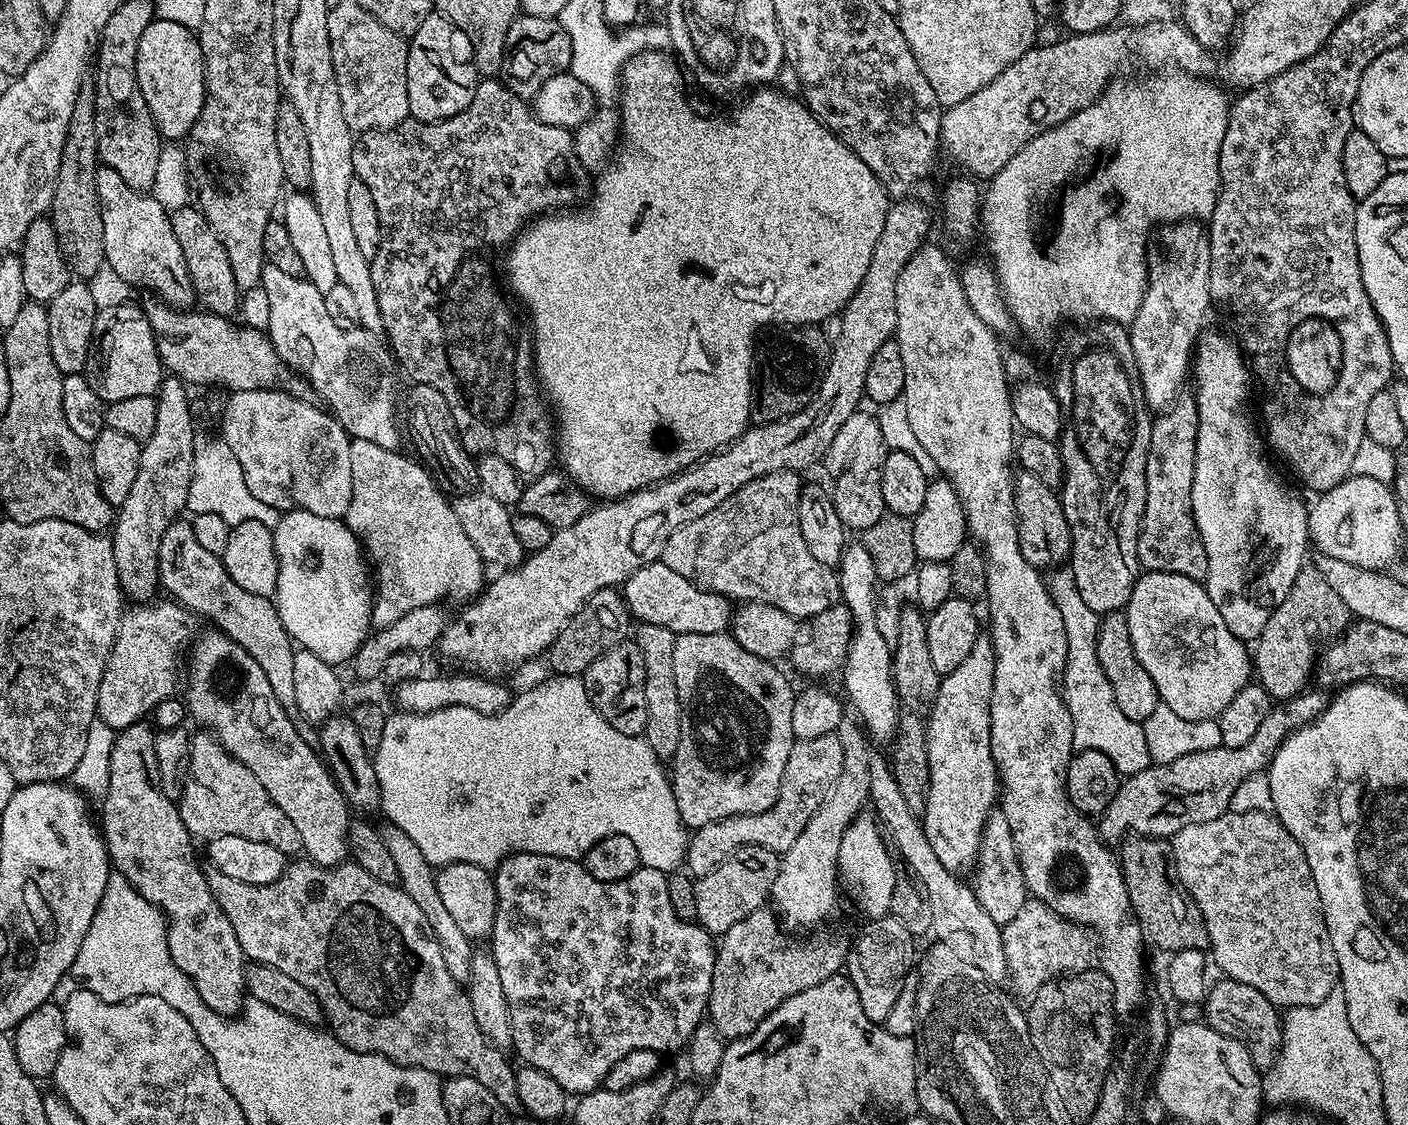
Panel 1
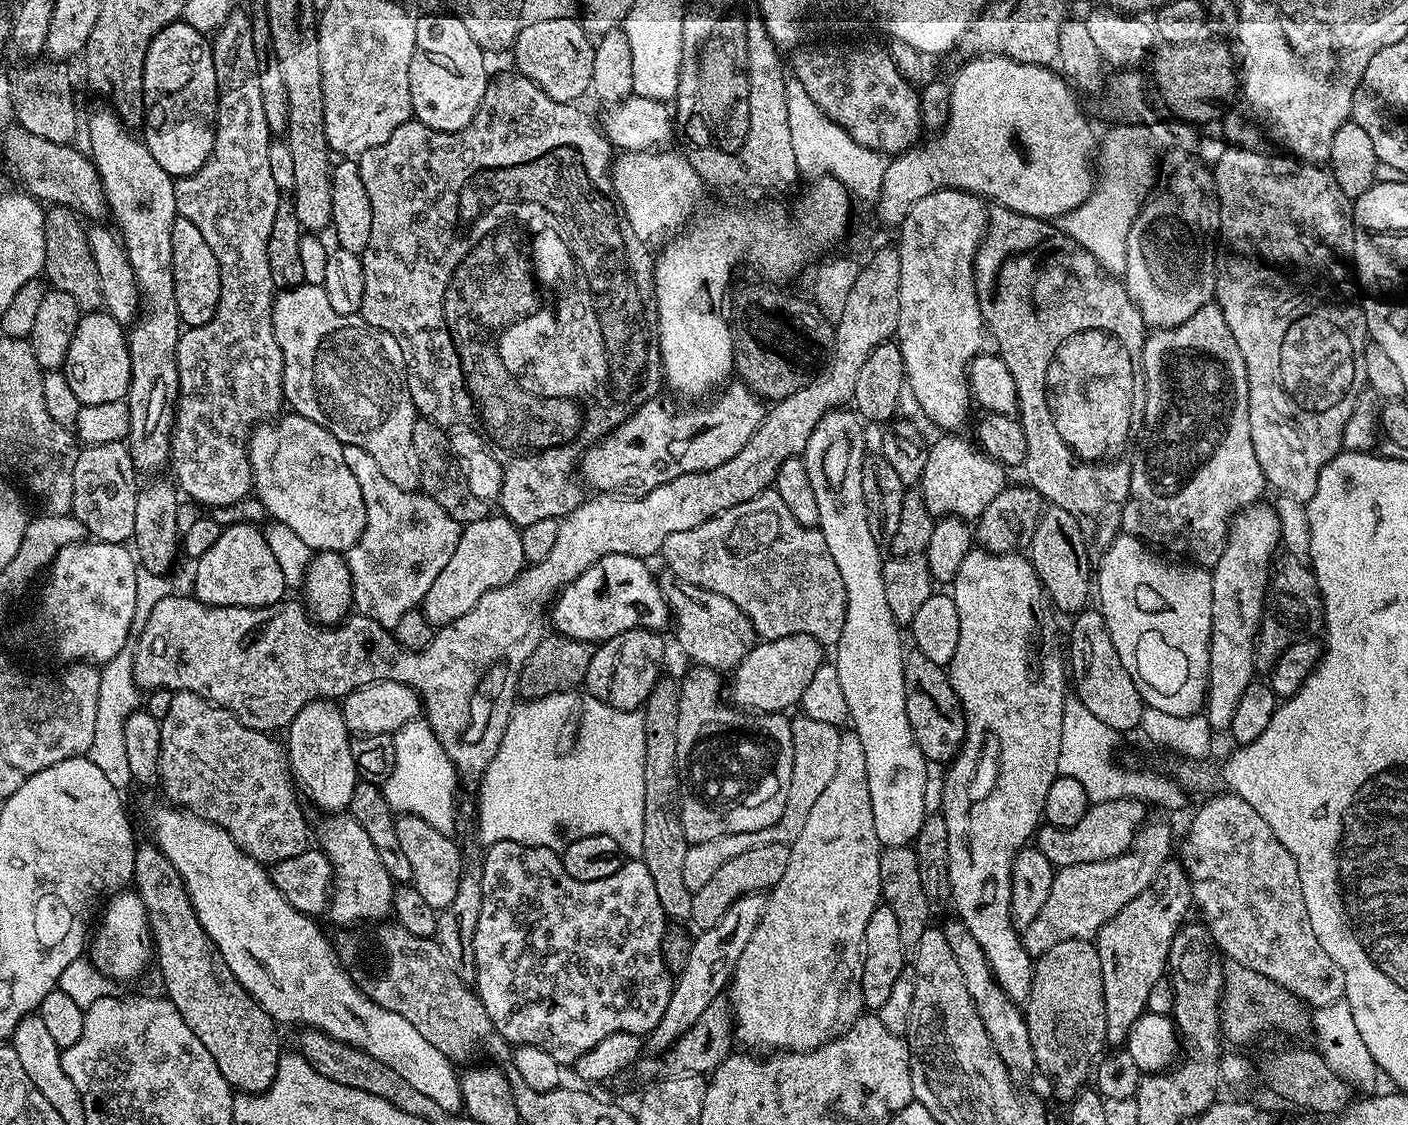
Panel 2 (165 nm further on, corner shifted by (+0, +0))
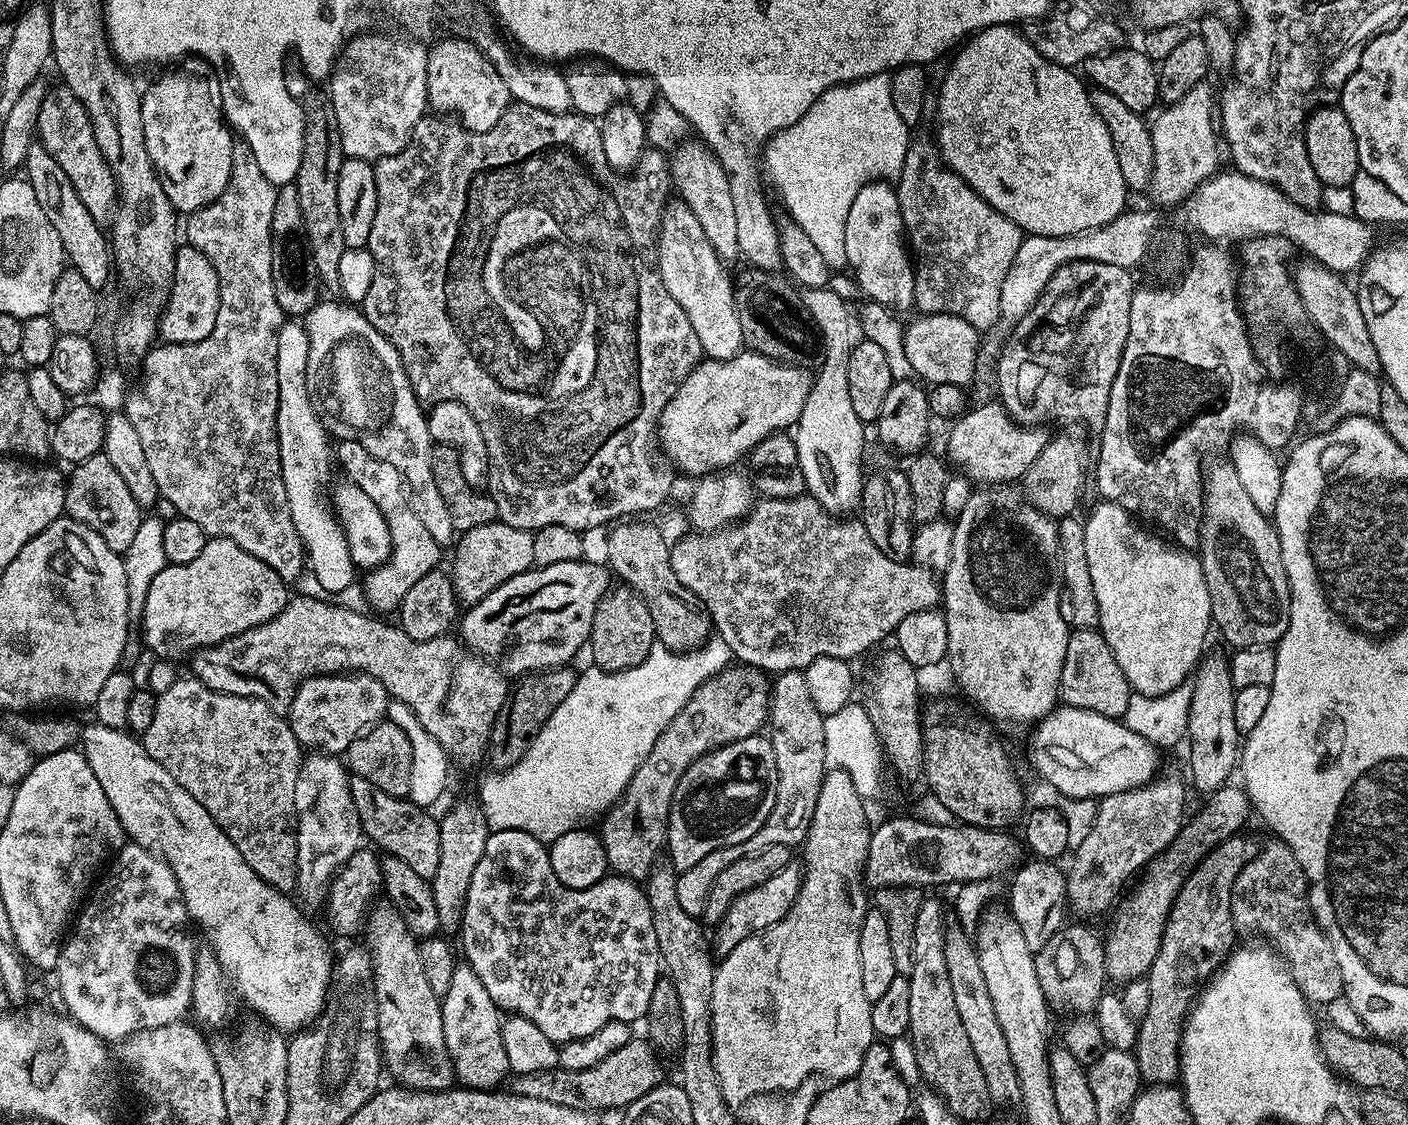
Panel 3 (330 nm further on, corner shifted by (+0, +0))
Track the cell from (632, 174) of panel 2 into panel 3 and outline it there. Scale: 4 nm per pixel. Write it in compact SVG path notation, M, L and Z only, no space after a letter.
M682 202L669 203L661 217L657 233L657 268L663 285L686 310L694 334L702 346L704 356L710 360L729 360L734 358L745 347L742 338L742 322L738 322L736 309L736 290L733 277L728 277L725 261L706 238L698 218Z

